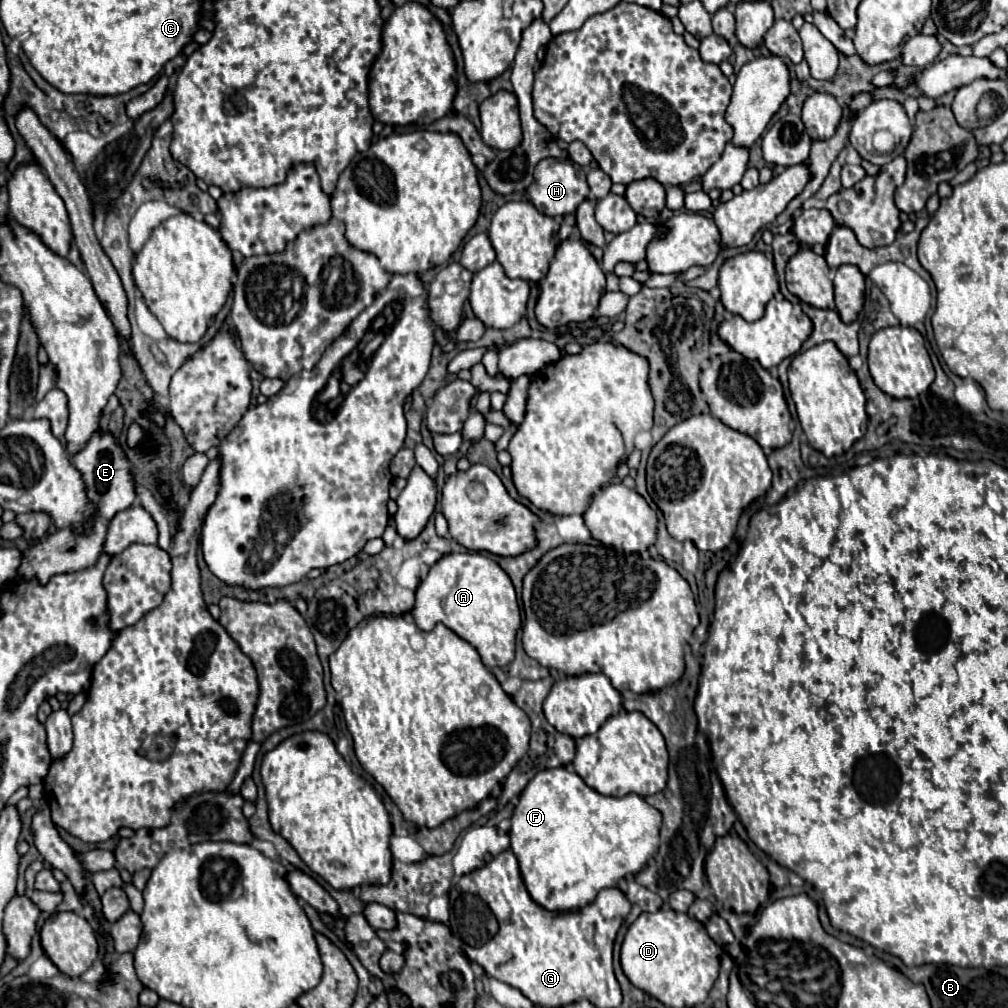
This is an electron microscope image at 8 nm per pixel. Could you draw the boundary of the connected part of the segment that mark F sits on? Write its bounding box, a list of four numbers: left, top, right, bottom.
[511,768,661,912]

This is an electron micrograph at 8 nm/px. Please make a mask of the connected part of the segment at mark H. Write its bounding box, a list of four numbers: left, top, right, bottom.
[527,158,589,216]

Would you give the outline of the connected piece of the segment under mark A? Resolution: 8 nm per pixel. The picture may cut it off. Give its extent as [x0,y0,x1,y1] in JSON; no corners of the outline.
[413,552,521,668]

